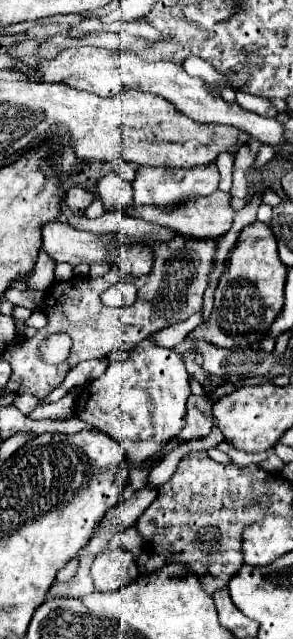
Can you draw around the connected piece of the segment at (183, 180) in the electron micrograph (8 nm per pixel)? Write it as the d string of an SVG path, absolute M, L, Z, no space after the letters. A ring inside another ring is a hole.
M216 163L194 165L194 167L138 167L134 185L134 203L154 203L154 205L174 205L180 203L188 195L210 195L218 189L220 171Z

